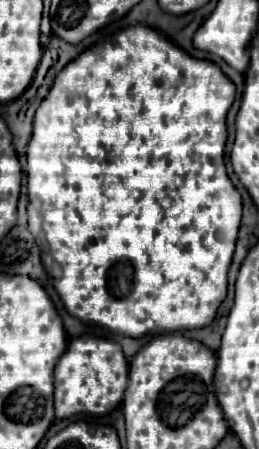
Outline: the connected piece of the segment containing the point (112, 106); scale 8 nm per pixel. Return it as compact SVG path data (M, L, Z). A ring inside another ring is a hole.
M134 25L124 29L116 41L104 41L98 43L90 49L86 49L82 55L78 55L74 61L70 61L70 65L66 65L66 69L62 69L62 73L58 73L58 77L54 79L54 85L50 89L50 93L46 95L46 99L42 101L42 105L36 111L34 117L34 133L28 145L28 163L26 163L26 175L28 175L28 229L34 235L34 239L38 241L38 247L42 251L42 263L46 267L46 271L50 273L50 277L54 279L54 287L58 291L58 295L62 297L66 309L70 311L70 315L82 319L82 321L92 321L98 325L104 325L108 329L112 329L114 333L120 335L128 335L128 337L142 337L146 333L162 333L162 331L180 331L180 329L198 329L198 327L206 327L212 323L220 303L226 297L226 285L228 285L228 267L234 255L234 245L238 239L238 229L240 229L240 219L242 219L242 197L236 191L236 187L232 185L232 181L226 175L226 165L224 165L224 145L226 145L226 113L234 103L234 95L236 95L236 87L234 83L220 71L218 65L210 63L210 61L196 61L192 59L188 53L176 45L170 45L166 39L162 39L154 29L146 27L146 25ZM56 273L62 273L62 277L56 281Z

